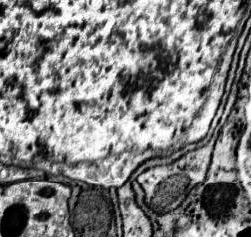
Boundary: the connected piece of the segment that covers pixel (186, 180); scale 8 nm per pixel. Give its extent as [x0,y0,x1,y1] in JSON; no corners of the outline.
[137,140,213,214]

